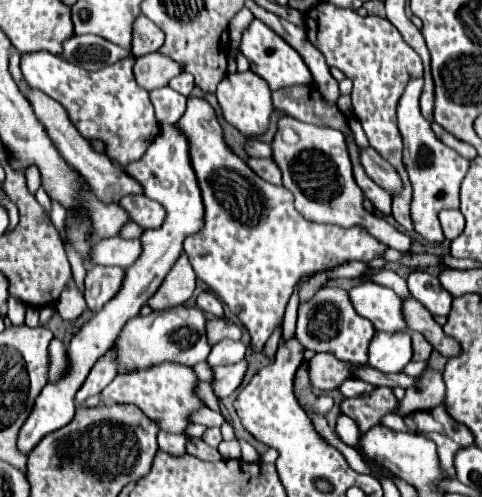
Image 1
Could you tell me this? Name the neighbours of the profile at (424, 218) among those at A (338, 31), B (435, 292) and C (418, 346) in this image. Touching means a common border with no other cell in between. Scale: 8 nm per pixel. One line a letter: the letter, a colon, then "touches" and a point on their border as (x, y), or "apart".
A: touches (402, 150)
B: apart
C: apart

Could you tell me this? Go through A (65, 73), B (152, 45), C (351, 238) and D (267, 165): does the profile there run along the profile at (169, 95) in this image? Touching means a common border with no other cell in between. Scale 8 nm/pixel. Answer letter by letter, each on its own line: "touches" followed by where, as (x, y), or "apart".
A: touches (153, 110)
B: apart
C: touches (182, 112)
D: apart

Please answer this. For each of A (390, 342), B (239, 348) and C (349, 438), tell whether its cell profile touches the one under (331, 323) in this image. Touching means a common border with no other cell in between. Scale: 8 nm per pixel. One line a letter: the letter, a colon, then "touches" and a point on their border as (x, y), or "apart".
A: touches (368, 347)
B: apart
C: apart

